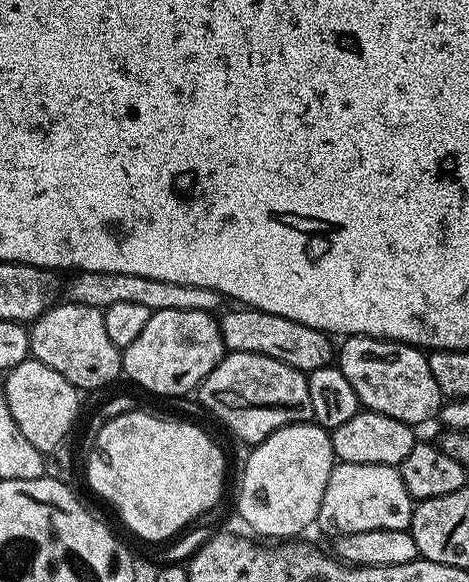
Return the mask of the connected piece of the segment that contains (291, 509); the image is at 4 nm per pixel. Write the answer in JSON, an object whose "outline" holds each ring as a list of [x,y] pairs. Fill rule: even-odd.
{"outline":[[[317,423],[285,425],[282,429],[277,429],[272,435],[268,435],[259,445],[253,446],[249,452],[250,458],[247,459],[246,466],[242,469],[242,486],[238,489],[238,513],[246,520],[247,527],[255,529],[262,537],[294,537],[297,533],[304,532],[309,525],[313,526],[318,520],[320,499],[324,499],[324,487],[328,487],[328,475],[332,475],[336,464],[334,448],[330,442],[330,433]]]}

